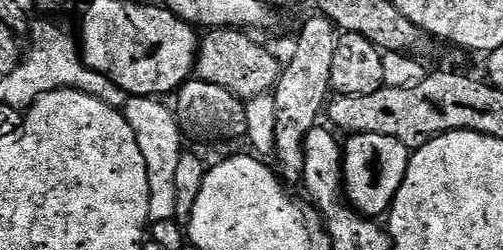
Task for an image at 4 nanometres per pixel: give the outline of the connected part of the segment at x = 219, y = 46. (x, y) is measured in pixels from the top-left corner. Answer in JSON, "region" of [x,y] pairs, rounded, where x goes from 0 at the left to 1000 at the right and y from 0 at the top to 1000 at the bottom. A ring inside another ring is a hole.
{"region":[[[417,116],[400,144],[394,176],[394,236],[386,248],[386,300],[406,324],[421,324],[421,340],[439,340],[453,356],[453,372],[471,380],[483,404],[495,404],[511,380],[535,380],[553,336],[553,308],[561,296],[565,268],[553,236],[529,188],[519,188],[503,136],[481,116]]]}

